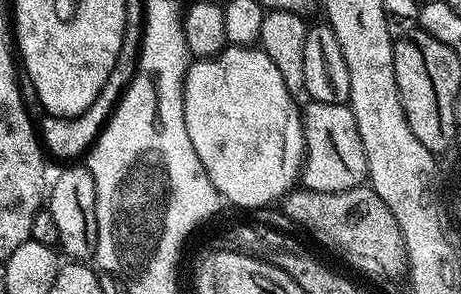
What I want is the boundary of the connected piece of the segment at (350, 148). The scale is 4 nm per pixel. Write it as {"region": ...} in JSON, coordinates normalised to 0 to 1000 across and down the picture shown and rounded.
{"region":[[[672,344],[653,374],[655,435],[664,456],[664,514],[651,616],[677,650],[727,656],[755,650],[796,612],[794,531],[781,446],[772,432],[772,391],[757,354],[694,350]]]}

